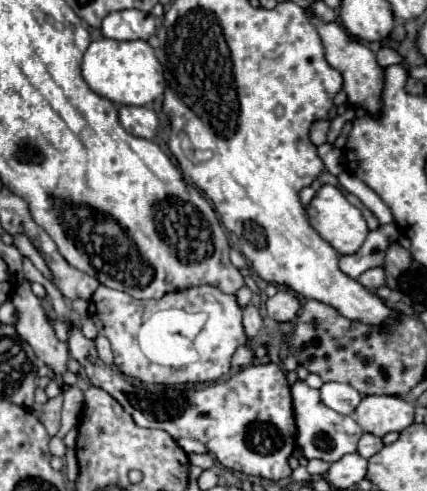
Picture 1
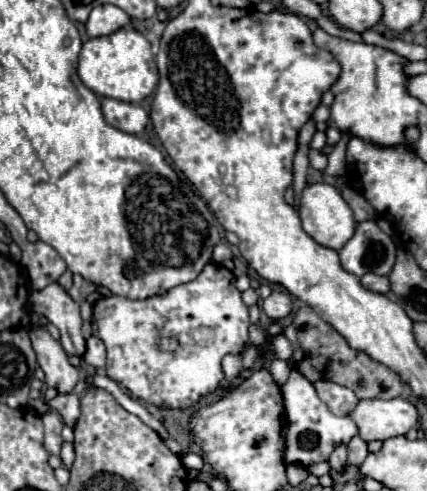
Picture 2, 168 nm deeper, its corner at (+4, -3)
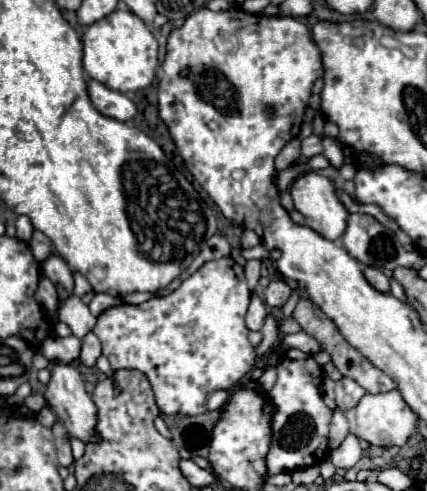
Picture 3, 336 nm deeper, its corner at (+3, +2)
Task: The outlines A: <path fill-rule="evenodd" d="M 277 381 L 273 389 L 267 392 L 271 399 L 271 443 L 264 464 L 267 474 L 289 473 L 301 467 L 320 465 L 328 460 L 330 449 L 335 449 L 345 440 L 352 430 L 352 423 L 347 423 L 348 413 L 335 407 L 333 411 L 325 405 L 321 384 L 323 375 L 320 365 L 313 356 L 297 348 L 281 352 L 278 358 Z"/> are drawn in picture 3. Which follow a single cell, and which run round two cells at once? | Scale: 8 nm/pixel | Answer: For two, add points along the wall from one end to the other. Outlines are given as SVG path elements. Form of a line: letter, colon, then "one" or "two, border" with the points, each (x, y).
A: two, border (332, 411), (327, 435), (330, 448)

